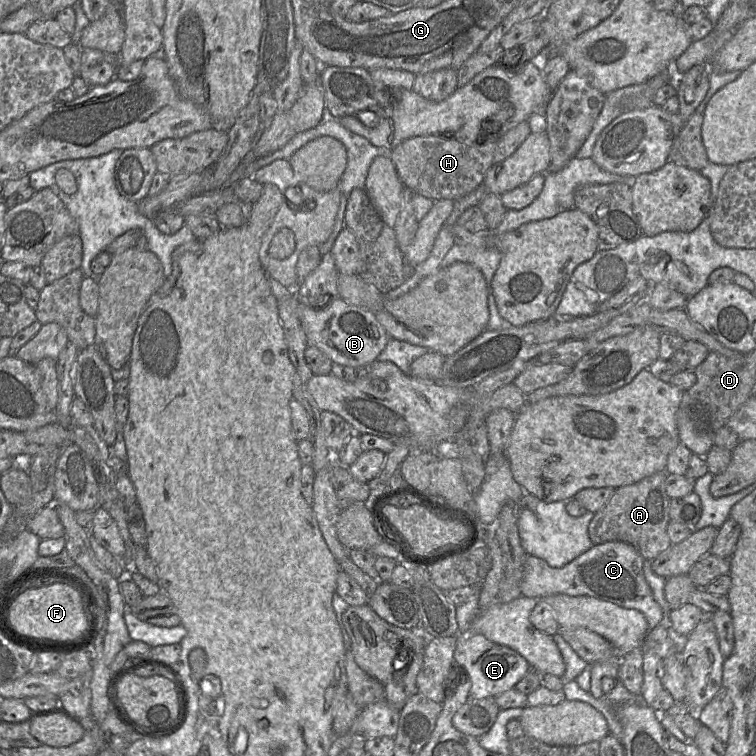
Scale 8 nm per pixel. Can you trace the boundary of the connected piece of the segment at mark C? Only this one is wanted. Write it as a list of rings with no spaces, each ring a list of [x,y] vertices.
[[[612,541],[593,545],[588,551],[561,568],[552,568],[541,558],[527,555],[521,595],[541,598],[555,594],[591,596],[627,609],[636,609],[646,618],[649,629],[666,623],[666,614],[655,601],[643,573],[645,559],[630,544]]]

